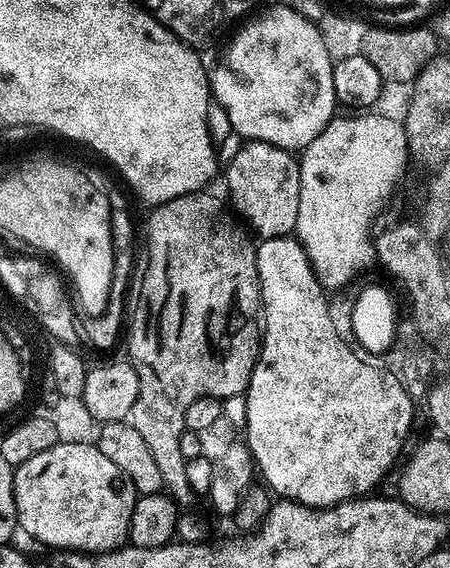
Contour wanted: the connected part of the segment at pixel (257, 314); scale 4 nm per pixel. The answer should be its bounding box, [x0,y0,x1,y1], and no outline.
[127,190,263,509]

